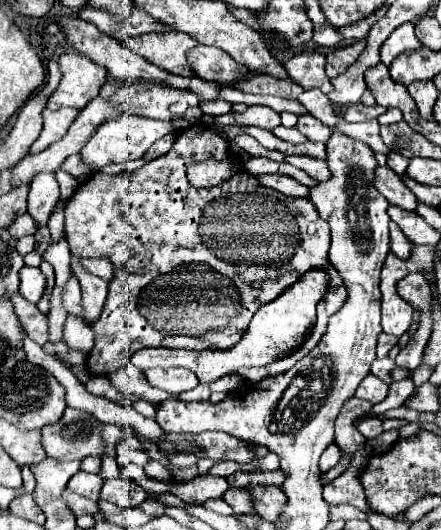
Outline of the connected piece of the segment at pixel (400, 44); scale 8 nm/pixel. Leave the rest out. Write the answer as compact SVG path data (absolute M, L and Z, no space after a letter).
M409 22L409 24L401 24L397 30L393 30L393 34L383 42L379 56L381 56L381 62L383 62L385 66L389 66L395 56L399 56L399 54L405 52L405 50L419 48L419 46L421 46L421 42L417 40L415 28L413 28L413 24Z

